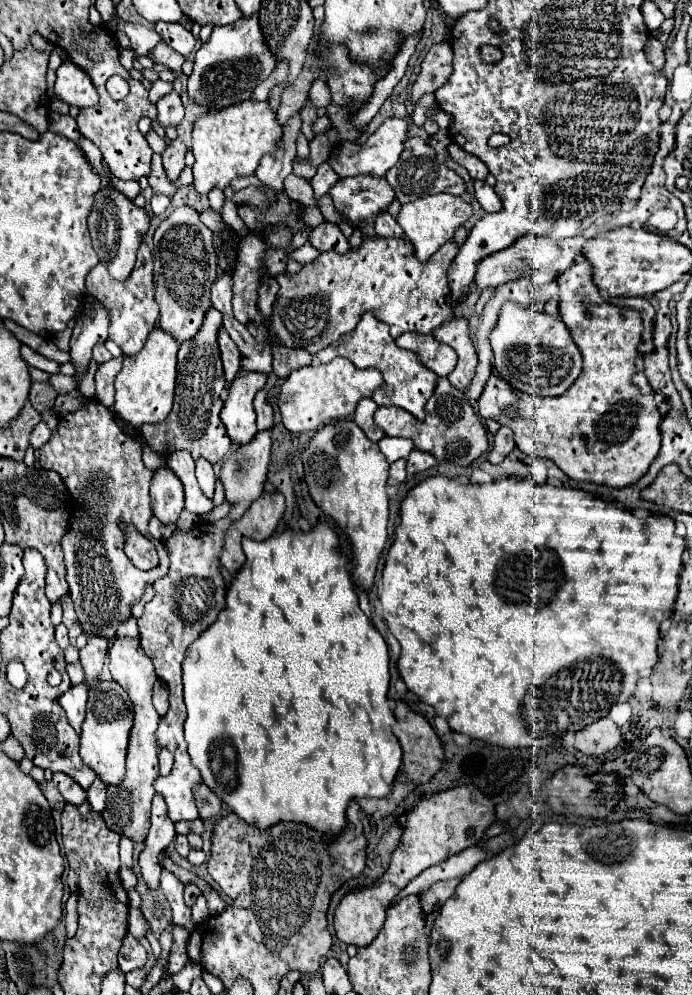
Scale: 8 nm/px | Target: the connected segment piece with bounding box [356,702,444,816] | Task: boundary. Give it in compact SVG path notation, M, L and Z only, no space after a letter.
M396 702L396 708L394 708L394 718L396 722L392 724L392 732L394 736L398 738L400 746L402 746L402 768L398 772L398 776L394 778L394 786L390 790L390 796L384 796L384 798L360 798L356 800L360 804L360 808L366 812L366 814L380 814L380 816L388 816L392 814L398 804L422 782L428 782L438 770L440 770L440 764L442 764L442 758L444 758L444 748L442 748L442 742L440 738L436 736L434 728L428 724L428 720L416 712L412 712L404 702Z

